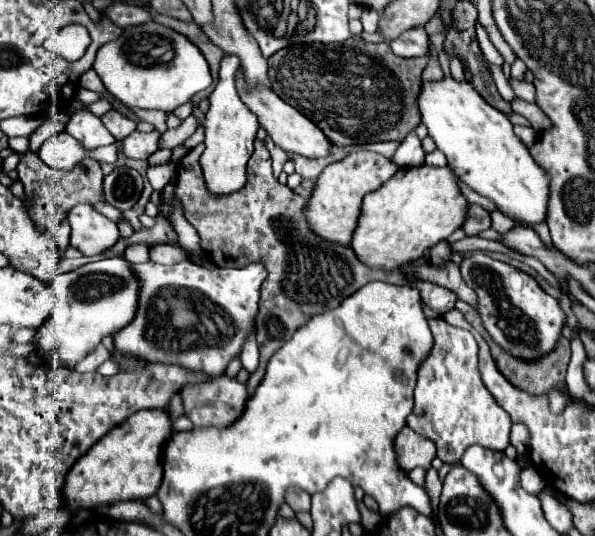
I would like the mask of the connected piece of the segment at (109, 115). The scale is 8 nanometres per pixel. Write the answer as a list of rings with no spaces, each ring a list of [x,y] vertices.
[[[111,109],[101,117],[101,123],[107,127],[107,131],[115,137],[115,141],[123,141],[127,135],[131,135],[135,131],[135,121],[121,115],[119,111]]]

